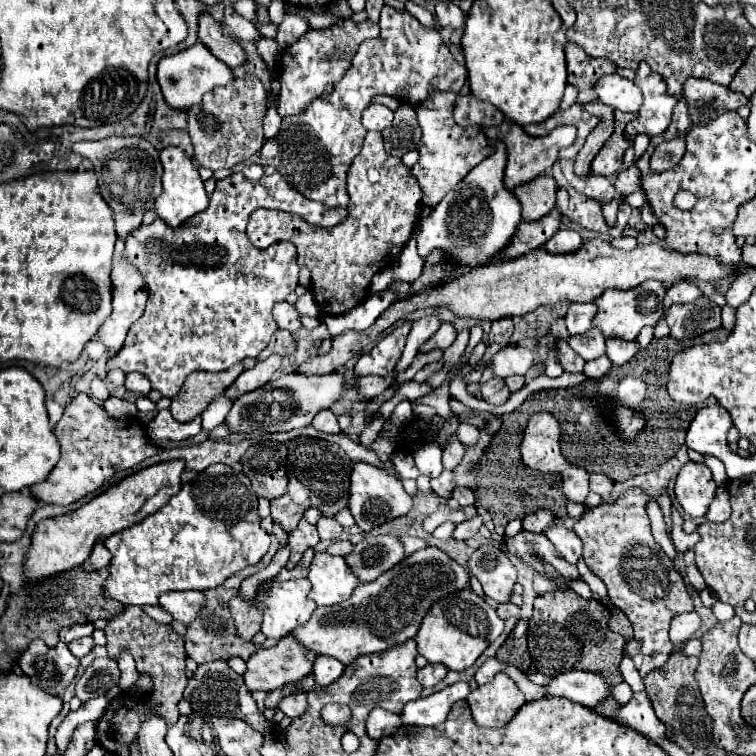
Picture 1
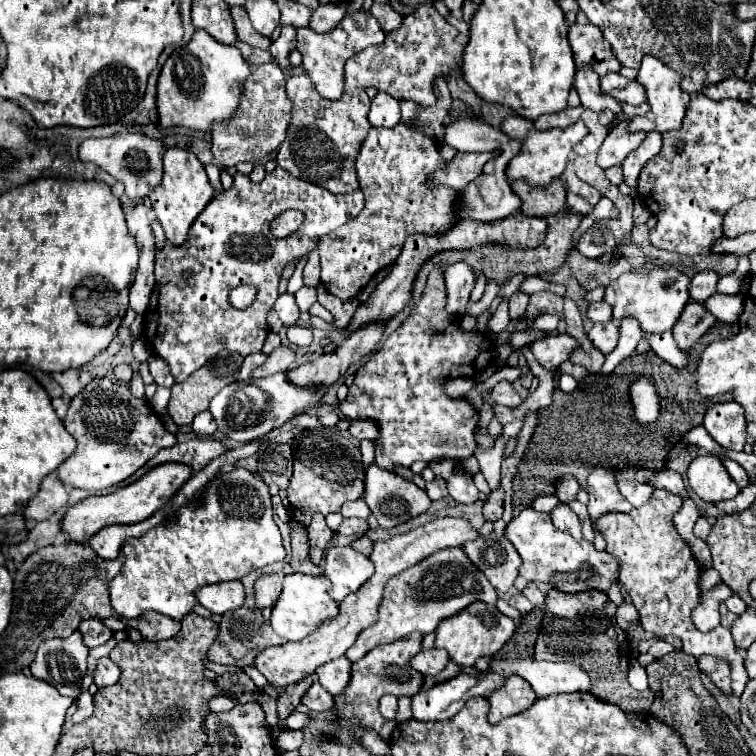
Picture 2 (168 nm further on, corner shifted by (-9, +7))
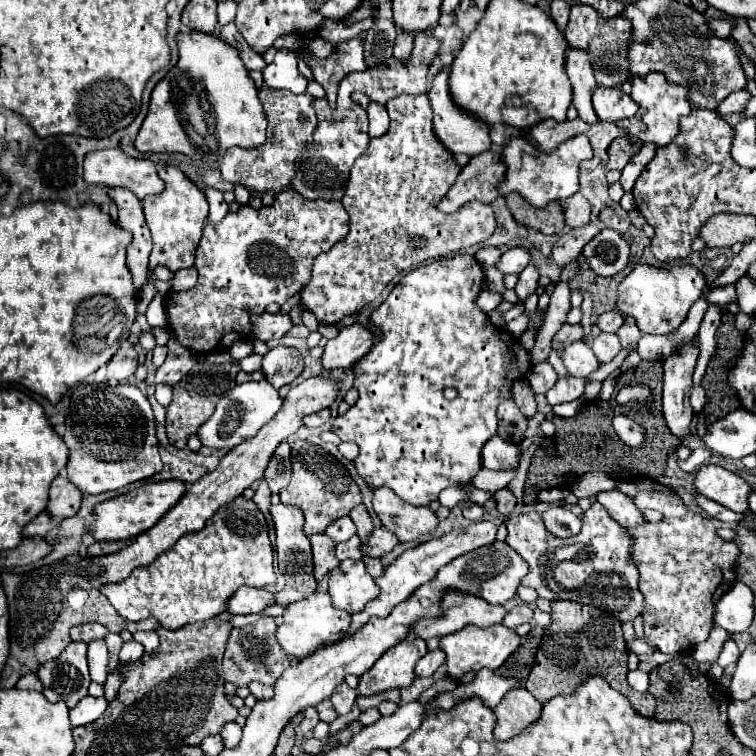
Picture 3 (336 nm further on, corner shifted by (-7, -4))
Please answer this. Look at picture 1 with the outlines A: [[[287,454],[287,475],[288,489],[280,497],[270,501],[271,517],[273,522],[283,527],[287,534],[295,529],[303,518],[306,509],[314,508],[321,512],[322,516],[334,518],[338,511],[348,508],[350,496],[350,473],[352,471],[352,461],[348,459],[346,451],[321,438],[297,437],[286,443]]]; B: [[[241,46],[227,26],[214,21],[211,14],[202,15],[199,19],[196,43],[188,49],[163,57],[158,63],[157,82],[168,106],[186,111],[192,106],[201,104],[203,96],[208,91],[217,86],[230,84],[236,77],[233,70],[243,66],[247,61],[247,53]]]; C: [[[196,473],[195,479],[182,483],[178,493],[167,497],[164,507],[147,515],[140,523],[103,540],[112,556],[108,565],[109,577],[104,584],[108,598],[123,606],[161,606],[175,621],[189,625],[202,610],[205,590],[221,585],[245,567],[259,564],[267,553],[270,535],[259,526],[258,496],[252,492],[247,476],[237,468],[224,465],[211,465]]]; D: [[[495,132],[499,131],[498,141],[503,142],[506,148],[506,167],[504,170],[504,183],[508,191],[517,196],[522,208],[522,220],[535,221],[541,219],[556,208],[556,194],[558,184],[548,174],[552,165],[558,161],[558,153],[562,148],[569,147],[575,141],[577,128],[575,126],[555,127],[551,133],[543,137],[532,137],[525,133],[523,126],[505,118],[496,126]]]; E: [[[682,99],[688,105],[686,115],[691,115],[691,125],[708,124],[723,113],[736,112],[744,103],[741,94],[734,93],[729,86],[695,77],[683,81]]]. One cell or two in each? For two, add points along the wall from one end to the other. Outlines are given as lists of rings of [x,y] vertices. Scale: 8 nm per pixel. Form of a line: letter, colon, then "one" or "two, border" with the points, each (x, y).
A: one
B: two, border (198, 40), (215, 56), (232, 71)
C: two, border (203, 592), (196, 589), (168, 590), (158, 597), (159, 605)
D: two, border (547, 174), (540, 174), (529, 181), (515, 186), (511, 190)
E: one

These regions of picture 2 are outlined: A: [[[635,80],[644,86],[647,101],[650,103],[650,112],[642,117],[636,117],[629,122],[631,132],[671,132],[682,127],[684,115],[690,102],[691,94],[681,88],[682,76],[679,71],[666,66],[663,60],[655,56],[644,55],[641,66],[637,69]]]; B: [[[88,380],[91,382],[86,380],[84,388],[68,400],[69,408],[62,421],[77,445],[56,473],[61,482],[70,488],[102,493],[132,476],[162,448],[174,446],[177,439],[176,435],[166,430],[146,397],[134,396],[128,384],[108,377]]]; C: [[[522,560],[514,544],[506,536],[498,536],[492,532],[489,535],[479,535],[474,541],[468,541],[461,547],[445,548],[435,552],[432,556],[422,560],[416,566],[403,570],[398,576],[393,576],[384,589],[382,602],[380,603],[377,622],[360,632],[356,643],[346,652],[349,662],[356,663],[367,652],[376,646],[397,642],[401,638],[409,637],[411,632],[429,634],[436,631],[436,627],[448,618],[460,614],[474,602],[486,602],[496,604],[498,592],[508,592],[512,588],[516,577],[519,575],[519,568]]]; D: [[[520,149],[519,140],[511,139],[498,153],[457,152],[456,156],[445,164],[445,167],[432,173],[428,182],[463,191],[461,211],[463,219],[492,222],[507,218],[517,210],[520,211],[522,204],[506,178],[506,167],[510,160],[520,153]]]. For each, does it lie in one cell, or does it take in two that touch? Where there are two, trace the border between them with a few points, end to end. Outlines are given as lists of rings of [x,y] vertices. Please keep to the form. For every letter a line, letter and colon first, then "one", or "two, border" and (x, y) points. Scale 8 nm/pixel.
A: one
B: one
C: two, border (461, 546), (466, 557), (485, 576), (497, 593)
D: two, border (496, 154), (483, 166), (482, 172), (462, 190)

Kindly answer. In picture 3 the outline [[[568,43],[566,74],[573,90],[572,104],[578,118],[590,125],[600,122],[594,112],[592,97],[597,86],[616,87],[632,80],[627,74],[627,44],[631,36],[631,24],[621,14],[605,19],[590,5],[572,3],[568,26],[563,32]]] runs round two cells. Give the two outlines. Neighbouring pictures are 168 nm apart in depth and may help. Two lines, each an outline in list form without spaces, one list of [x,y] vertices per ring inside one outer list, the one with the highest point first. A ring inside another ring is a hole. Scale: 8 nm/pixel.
[[[572,3],[568,26],[563,34],[569,48],[588,54],[597,86],[616,87],[632,80],[631,75],[627,74],[627,44],[631,36],[631,24],[621,14],[605,19],[590,5]]]
[[[568,47],[566,74],[572,84],[572,104],[576,107],[578,118],[590,125],[600,122],[592,104],[597,82],[586,51]]]

